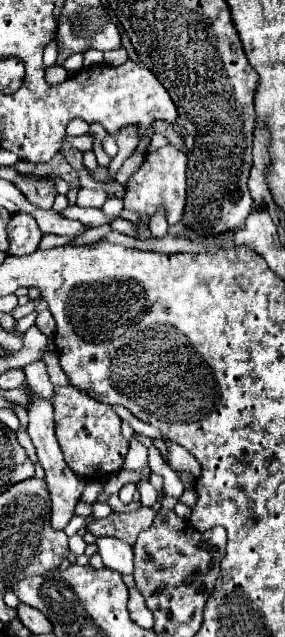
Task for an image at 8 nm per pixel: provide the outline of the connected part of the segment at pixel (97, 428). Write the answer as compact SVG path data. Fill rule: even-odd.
M55 386L55 434L63 450L67 466L79 476L93 478L101 474L115 474L123 468L129 442L121 434L121 418L109 404L101 404L73 386Z

